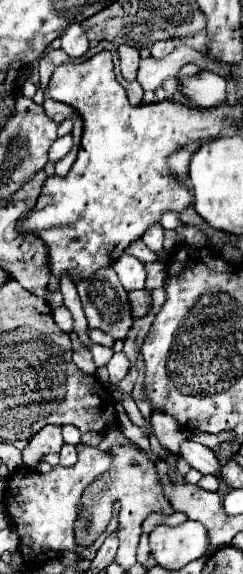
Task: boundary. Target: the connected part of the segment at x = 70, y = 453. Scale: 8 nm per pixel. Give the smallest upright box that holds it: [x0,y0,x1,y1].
[61,445,77,467]

